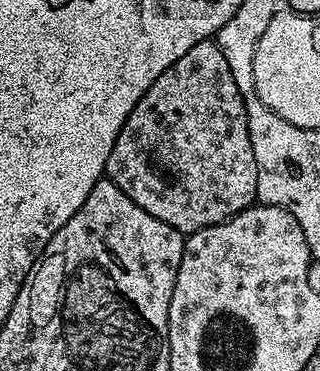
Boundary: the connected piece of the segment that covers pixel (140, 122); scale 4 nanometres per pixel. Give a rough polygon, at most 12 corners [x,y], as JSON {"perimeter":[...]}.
{"perimeter":[[217,41],[132,108],[105,177],[189,236],[255,205]]}

